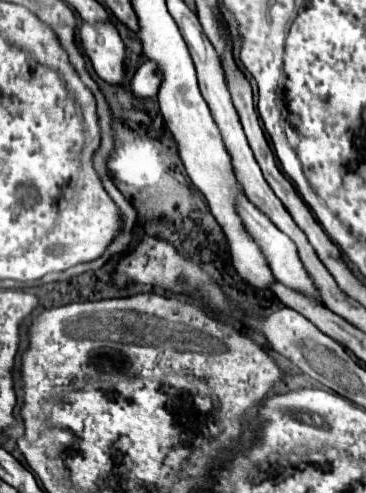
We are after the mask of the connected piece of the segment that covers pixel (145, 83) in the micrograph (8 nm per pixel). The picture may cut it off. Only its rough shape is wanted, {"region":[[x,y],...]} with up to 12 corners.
{"region":[[144,62],[132,78],[132,92],[152,98],[162,84],[162,70]]}

